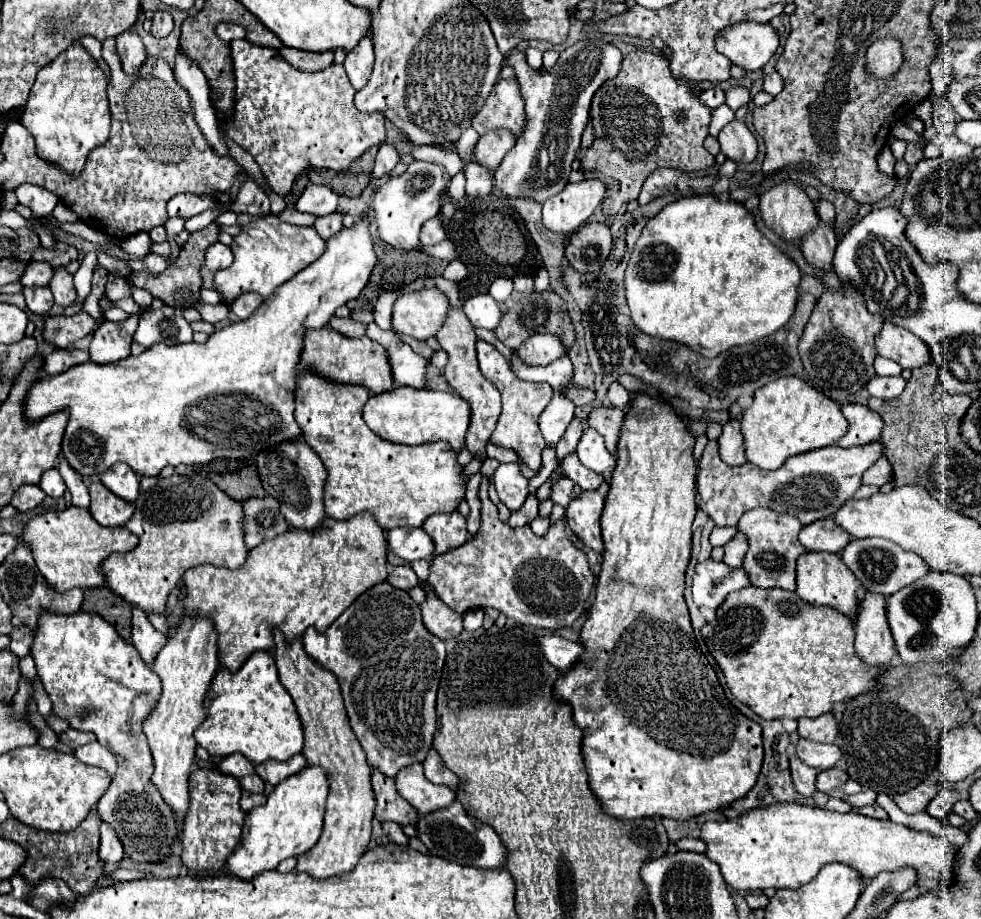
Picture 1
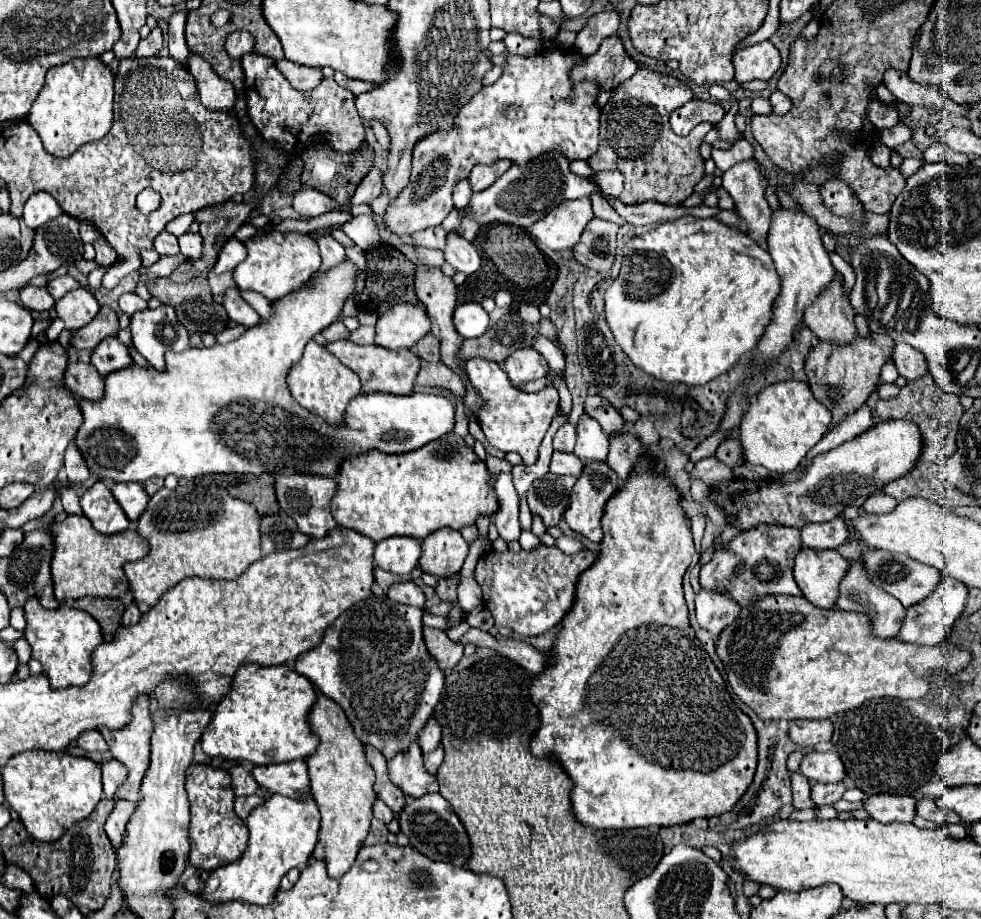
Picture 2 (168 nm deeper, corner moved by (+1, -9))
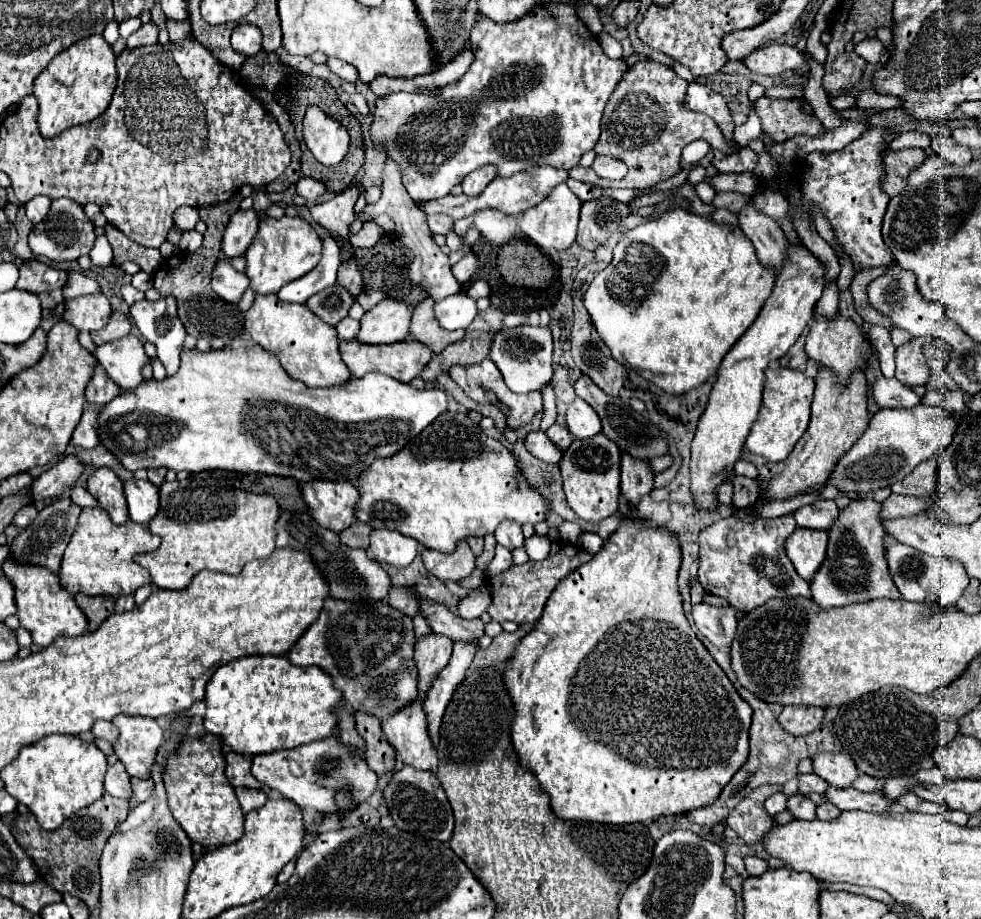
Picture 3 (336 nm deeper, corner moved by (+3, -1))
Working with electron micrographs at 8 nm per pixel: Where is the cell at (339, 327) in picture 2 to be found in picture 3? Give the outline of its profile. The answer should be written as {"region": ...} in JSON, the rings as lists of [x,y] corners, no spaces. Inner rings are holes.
{"region":[[[332,285],[320,293],[316,293],[314,297],[308,299],[308,307],[328,325],[336,325],[338,321],[342,321],[348,315],[350,305],[354,303],[352,293],[342,287],[342,285]]]}

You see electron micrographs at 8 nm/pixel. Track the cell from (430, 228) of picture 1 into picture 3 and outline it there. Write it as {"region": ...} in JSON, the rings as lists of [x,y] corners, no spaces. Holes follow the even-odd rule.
{"region":[[[432,215],[428,217],[428,227],[432,233],[442,233],[446,235],[454,225],[454,219],[448,217],[448,215]]]}

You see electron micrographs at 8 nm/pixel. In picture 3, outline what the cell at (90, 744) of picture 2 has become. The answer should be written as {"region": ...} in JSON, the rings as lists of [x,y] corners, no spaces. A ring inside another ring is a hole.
{"region":[[[98,721],[94,727],[92,727],[92,733],[98,737],[98,739],[106,739],[108,743],[114,743],[118,739],[118,729],[112,725],[112,721]]]}

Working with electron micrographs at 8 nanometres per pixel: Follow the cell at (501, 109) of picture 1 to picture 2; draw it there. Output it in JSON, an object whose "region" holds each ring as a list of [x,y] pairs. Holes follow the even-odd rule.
{"region":[[[492,41],[488,49],[492,53],[506,55],[508,65],[502,77],[494,85],[488,85],[476,93],[474,101],[460,109],[450,133],[434,133],[418,141],[412,153],[410,183],[390,201],[386,213],[382,215],[390,233],[402,237],[426,227],[442,225],[454,207],[454,185],[468,177],[476,163],[494,163],[498,159],[526,163],[530,157],[538,157],[550,149],[560,149],[566,157],[570,157],[570,161],[574,161],[592,157],[598,151],[600,111],[594,105],[598,85],[580,83],[574,87],[570,83],[570,67],[582,61],[578,53],[544,49],[538,57],[518,57],[506,53],[502,41]]]}

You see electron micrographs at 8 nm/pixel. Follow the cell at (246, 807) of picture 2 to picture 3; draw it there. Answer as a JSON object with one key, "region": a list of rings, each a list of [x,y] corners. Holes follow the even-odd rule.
{"region":[[[236,787],[236,797],[238,797],[244,813],[250,813],[250,811],[262,807],[268,799],[262,789],[248,789],[248,787]]]}

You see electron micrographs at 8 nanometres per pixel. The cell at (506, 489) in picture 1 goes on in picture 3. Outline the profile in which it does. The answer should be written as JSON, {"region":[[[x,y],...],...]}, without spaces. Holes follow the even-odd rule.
{"region":[[[504,521],[504,525],[500,525],[500,529],[496,529],[494,535],[496,535],[496,541],[510,551],[524,545],[522,529],[520,525],[516,525],[516,521]]]}

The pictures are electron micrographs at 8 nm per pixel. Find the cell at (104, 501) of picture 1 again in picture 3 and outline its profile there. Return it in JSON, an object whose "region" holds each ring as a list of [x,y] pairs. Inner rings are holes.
{"region":[[[108,467],[96,469],[88,477],[88,491],[96,497],[102,509],[106,509],[114,523],[126,523],[128,517],[128,505],[124,497],[124,483],[116,473]]]}

